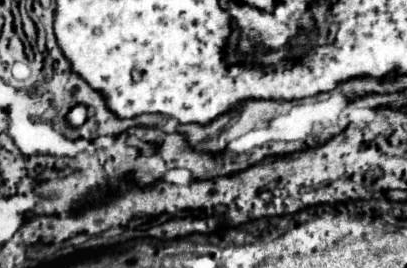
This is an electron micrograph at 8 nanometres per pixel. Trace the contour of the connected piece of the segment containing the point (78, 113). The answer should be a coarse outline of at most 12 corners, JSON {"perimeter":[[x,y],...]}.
{"perimeter":[[81,103],[73,105],[65,115],[71,127],[83,125],[87,109]]}

